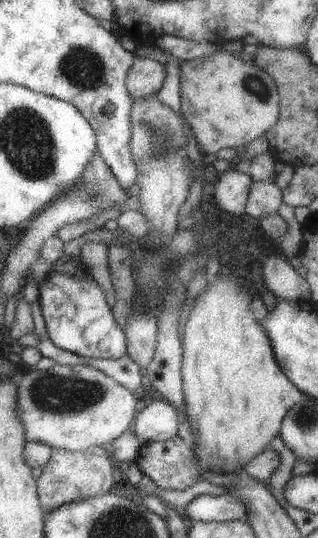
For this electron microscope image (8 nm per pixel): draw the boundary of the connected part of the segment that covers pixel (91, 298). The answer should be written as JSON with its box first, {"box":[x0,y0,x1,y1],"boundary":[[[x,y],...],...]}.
{"box":[37,270,126,360],"boundary":[[[49,270],[38,285],[37,305],[48,340],[59,349],[81,357],[108,360],[126,353],[123,330],[117,327],[95,280],[79,274],[65,275]]]}

